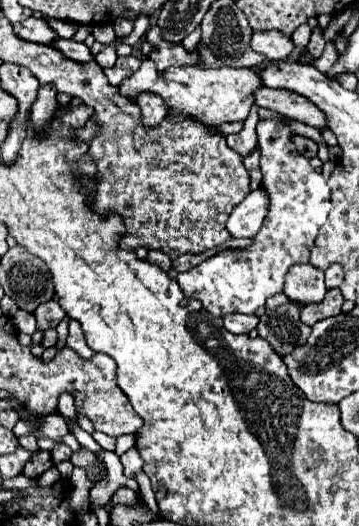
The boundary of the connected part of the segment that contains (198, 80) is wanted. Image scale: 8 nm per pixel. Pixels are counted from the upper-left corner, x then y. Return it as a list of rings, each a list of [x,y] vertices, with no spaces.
[[[144,60],[140,70],[136,70],[124,84],[120,92],[128,98],[136,98],[140,92],[154,92],[170,104],[170,114],[174,120],[192,116],[206,126],[216,126],[224,122],[246,120],[250,106],[254,104],[254,92],[262,88],[262,78],[254,68],[170,68],[160,76],[150,60]]]

